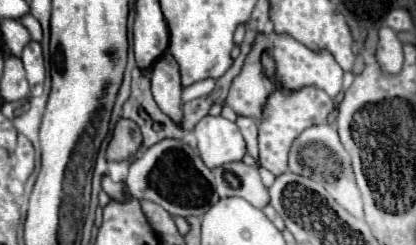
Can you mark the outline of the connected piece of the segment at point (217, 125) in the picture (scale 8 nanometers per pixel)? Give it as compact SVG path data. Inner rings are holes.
M205 115L195 125L193 133L197 137L199 155L209 169L231 161L241 161L247 153L239 127L221 115Z

